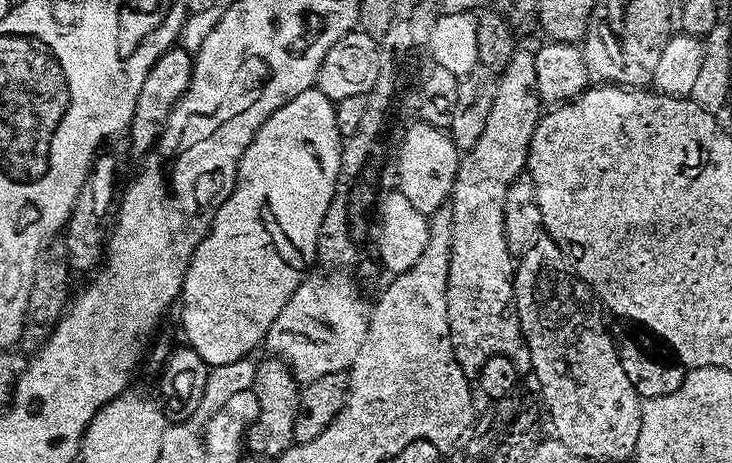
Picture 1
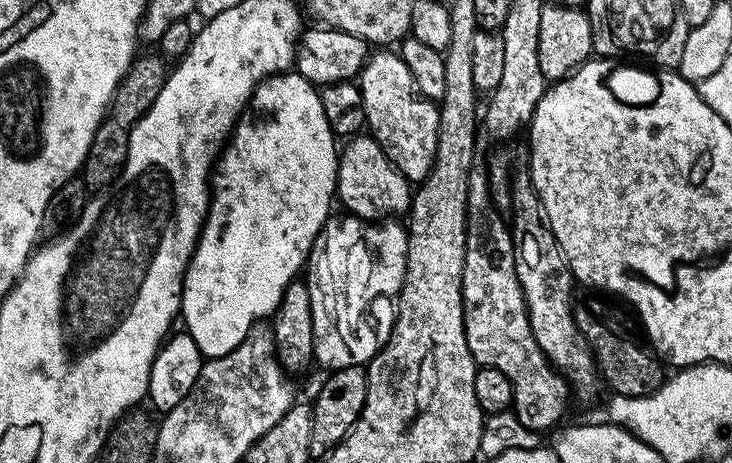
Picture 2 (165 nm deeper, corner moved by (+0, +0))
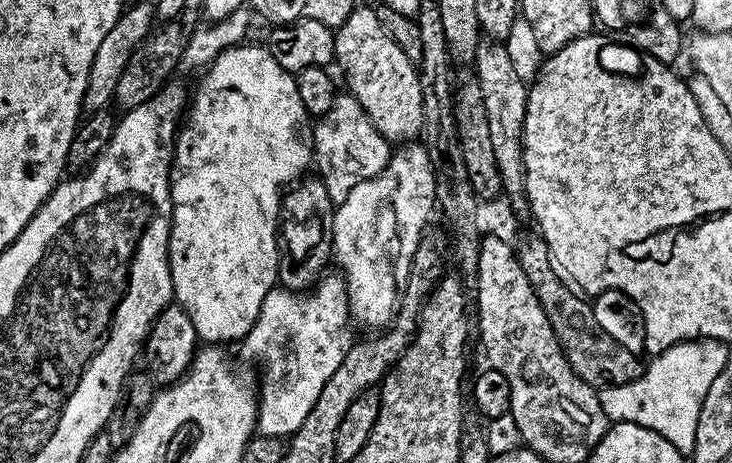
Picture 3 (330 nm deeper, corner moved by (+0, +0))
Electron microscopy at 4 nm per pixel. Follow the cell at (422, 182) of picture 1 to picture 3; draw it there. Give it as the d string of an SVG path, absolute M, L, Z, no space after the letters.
M358 6L352 11L350 18L346 18L346 22L342 22L342 26L335 29L334 35L336 38L335 63L337 65L340 63L340 68L344 71L344 80L348 83L347 91L362 106L362 110L366 110L370 122L374 122L374 130L378 130L378 134L382 134L382 138L390 142L415 141L421 135L423 126L423 100L422 89L419 86L419 71L414 61L406 58L406 54L402 54L398 42L394 42L394 38L384 29L382 22L378 22L376 8Z

